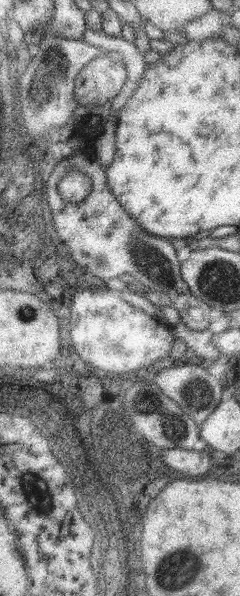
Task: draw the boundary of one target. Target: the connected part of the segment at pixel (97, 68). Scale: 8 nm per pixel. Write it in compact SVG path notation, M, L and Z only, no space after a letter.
M101 53L75 77L75 100L79 105L112 102L125 81L127 70L119 55Z

